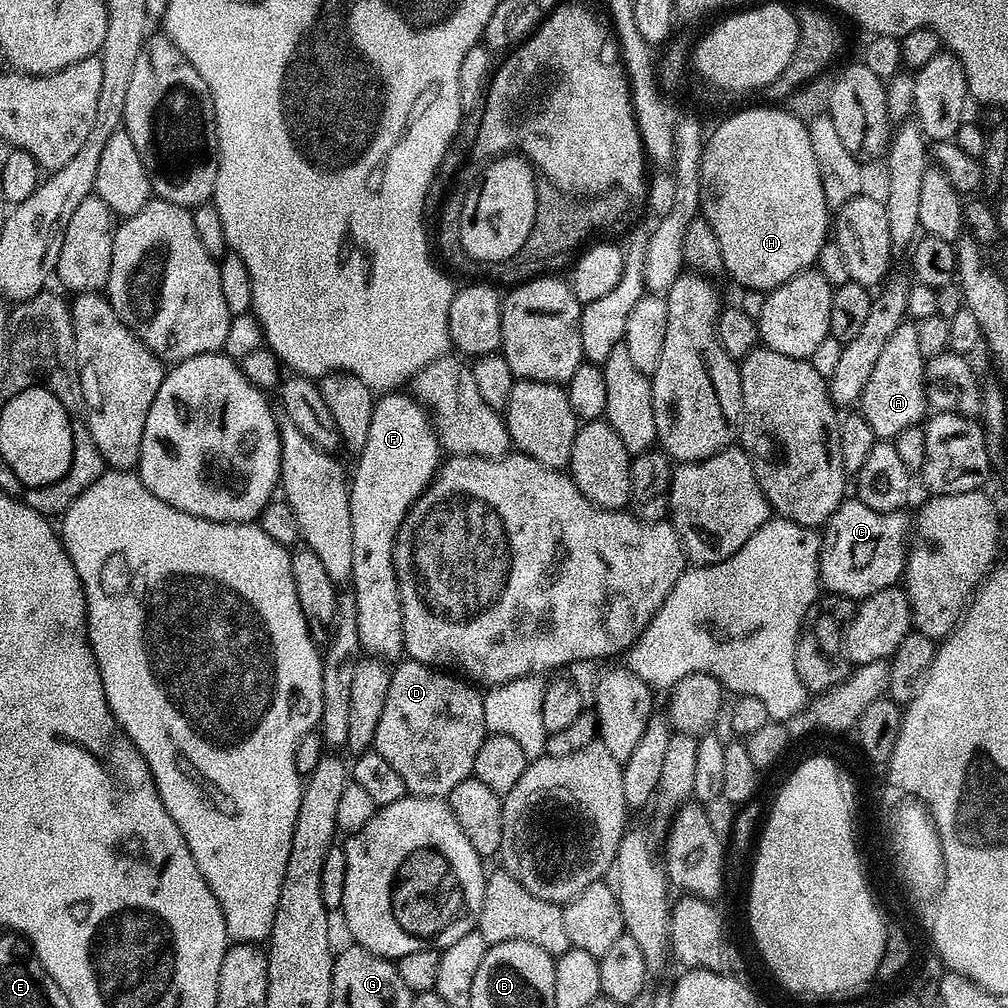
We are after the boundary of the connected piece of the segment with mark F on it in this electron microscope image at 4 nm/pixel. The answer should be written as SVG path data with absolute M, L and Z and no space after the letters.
M397 390L381 395L376 400L376 409L372 415L370 422L370 434L366 438L366 446L358 453L360 460L356 464L356 473L351 473L350 487L348 489L348 501L350 502L350 526L354 530L354 566L352 567L352 579L350 581L350 591L356 598L358 606L358 638L360 639L361 649L369 657L382 660L385 662L396 662L405 655L404 651L404 619L402 618L402 602L400 601L400 591L398 590L398 578L394 570L394 558L392 551L396 545L396 535L402 526L402 522L406 518L406 514L412 509L412 504L424 493L424 489L432 483L433 476L436 475L442 463L442 449L440 447L440 439L436 436L436 429L430 419L429 413L423 404L411 395L405 394L403 391Z

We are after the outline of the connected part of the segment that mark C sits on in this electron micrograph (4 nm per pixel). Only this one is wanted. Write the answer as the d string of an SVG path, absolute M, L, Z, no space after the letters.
M846 498L834 510L834 514L822 528L820 541L820 583L829 593L859 602L866 596L878 594L878 590L891 588L904 575L904 562L910 547L910 520L903 511L879 512L870 510L858 498Z

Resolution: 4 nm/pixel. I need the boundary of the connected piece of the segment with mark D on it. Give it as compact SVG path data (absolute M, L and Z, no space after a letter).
M411 658L401 659L391 673L390 686L386 690L386 706L382 706L382 718L378 718L372 748L382 754L382 758L394 766L394 770L398 770L405 789L411 795L446 798L450 790L458 786L458 782L472 776L478 746L482 746L486 735L481 689L451 671L434 668Z

